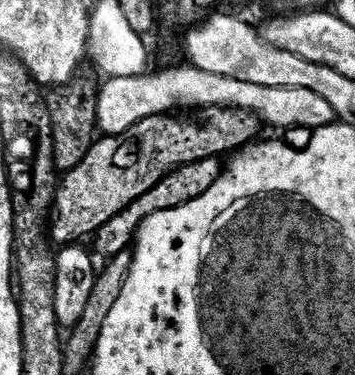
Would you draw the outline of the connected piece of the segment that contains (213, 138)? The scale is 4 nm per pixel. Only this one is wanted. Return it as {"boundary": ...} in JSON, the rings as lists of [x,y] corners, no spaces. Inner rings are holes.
{"boundary":[[[207,106],[190,114],[193,114],[190,118],[176,118],[178,115],[173,112],[151,116],[122,134],[98,137],[91,152],[83,156],[83,164],[60,179],[57,200],[51,211],[52,241],[80,243],[80,238],[96,235],[107,220],[119,216],[119,212],[139,200],[143,192],[151,192],[172,170],[199,160],[221,158],[229,152],[240,152],[262,137],[263,123],[249,110]]]}

